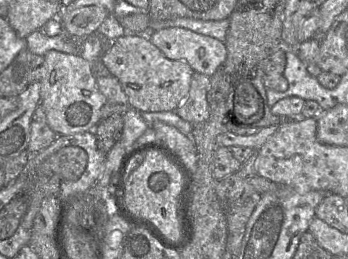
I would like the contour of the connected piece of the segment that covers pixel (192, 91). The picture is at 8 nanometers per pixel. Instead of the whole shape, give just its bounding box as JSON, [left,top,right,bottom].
[175,72,211,125]

